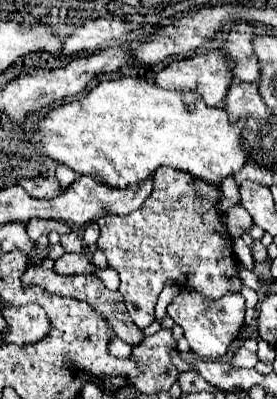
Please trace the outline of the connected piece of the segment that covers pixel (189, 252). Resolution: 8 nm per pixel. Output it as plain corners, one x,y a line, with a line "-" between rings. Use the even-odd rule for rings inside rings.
159,167
153,177
151,195
137,211
97,221
101,227
97,243
103,249
109,267
119,273
119,291
125,297
127,311
139,329
145,329
155,319
153,309
157,297
169,281
179,287
193,289
209,299
241,291
237,261
231,237
221,221
219,201
221,187
171,167

